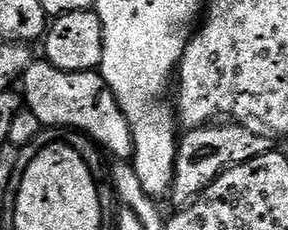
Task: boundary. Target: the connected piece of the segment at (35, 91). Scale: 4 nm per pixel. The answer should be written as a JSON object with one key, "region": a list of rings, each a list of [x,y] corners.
{"region":[[[31,61],[20,80],[25,110],[36,113],[43,128],[65,127],[90,136],[107,156],[129,160],[134,154],[130,122],[124,117],[112,89],[98,71],[65,71],[45,61]]]}

